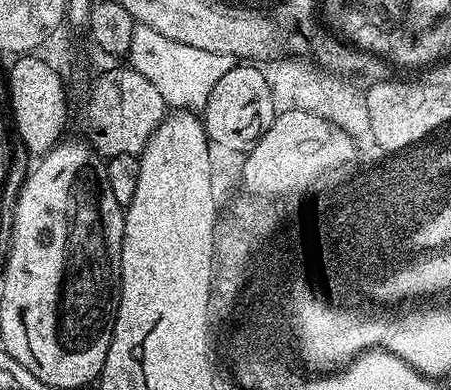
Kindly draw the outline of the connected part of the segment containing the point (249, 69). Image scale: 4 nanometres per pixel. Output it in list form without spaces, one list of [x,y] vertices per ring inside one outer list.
[[[235,64],[231,70],[224,72],[224,77],[216,80],[216,88],[212,88],[212,96],[208,96],[208,104],[200,117],[206,128],[206,137],[217,149],[219,146],[222,150],[249,152],[264,132],[268,132],[276,117],[261,65]]]

